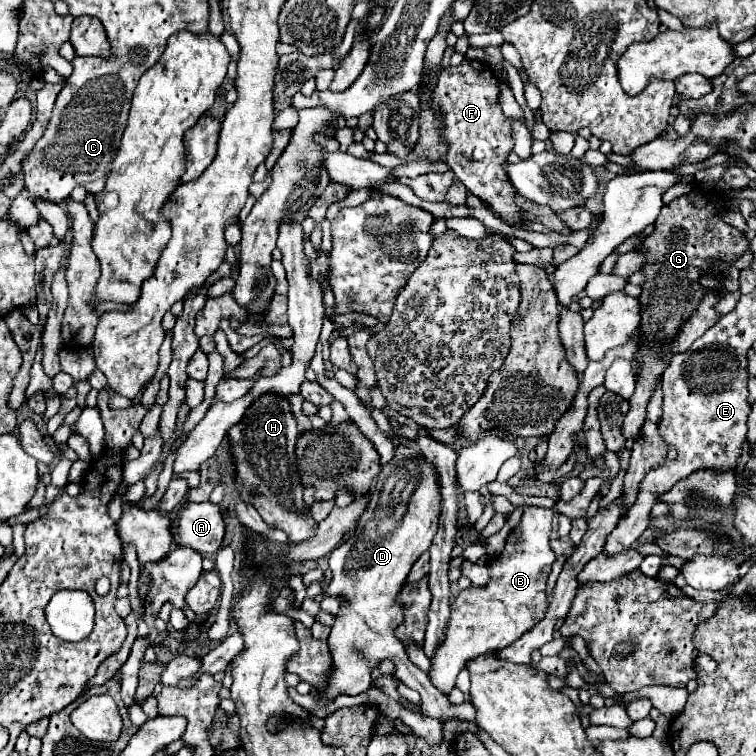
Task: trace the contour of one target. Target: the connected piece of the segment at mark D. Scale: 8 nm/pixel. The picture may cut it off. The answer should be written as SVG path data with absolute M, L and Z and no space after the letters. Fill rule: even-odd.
M399 445L395 451L395 457L381 469L379 481L375 481L375 485L371 487L369 505L363 511L363 517L359 519L359 525L357 525L353 537L343 541L329 555L329 569L333 573L333 579L323 593L327 593L335 599L339 595L343 595L343 601L339 603L339 613L337 613L335 625L331 627L331 633L327 639L333 667L327 673L325 687L317 689L317 695L321 699L333 701L341 693L359 695L359 693L367 691L367 687L371 683L373 665L379 663L381 659L391 659L397 665L397 677L407 687L419 691L421 701L423 701L423 709L429 717L435 717L441 723L445 723L449 719L457 719L463 723L475 723L477 725L475 705L471 701L463 701L459 705L453 705L447 697L443 697L443 693L439 693L431 685L431 681L427 681L427 675L407 659L403 643L395 637L395 629L399 627L399 621L403 621L403 617L405 617L405 605L399 601L399 591L403 589L403 585L407 581L411 565L431 545L431 537L435 537L435 533L437 533L437 515L439 515L439 491L437 491L437 481L435 481L435 469L431 469L431 463L413 445Z

